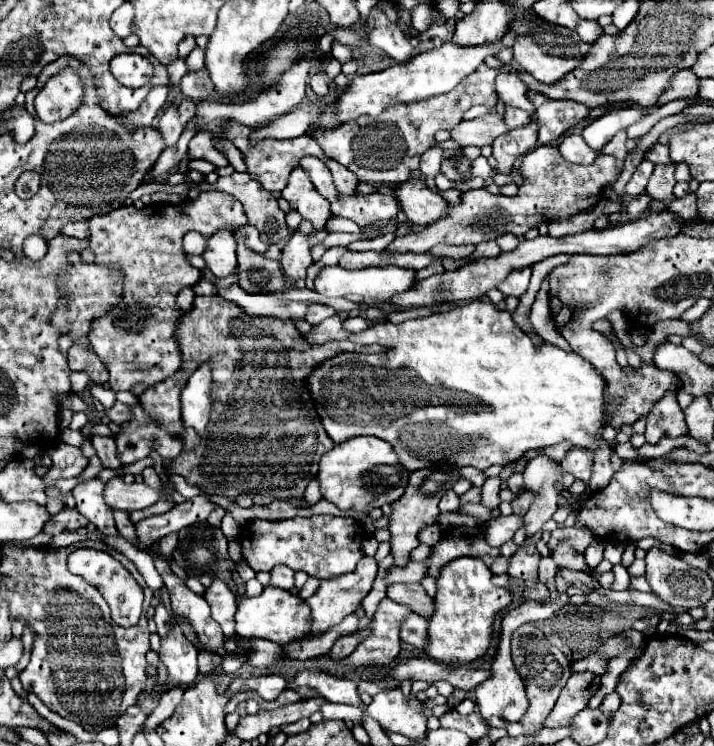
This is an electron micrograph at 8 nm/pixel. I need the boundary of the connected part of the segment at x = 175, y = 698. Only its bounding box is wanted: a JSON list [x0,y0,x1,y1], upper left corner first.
[141,688,183,730]

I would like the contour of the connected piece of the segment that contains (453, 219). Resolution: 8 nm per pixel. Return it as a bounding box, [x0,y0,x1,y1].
[387,146,619,252]

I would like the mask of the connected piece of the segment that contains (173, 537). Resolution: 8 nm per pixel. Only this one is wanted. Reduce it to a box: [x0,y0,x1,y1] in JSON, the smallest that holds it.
[157,534,177,558]

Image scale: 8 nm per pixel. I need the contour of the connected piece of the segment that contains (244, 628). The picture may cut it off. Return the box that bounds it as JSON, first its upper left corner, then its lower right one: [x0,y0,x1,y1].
[235,586,309,644]

